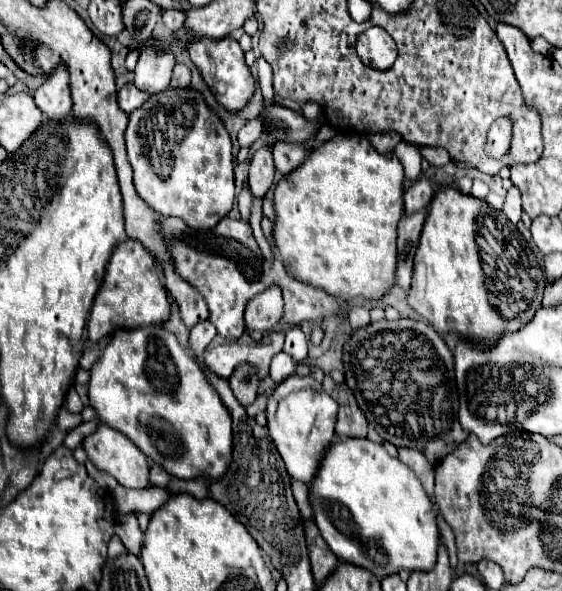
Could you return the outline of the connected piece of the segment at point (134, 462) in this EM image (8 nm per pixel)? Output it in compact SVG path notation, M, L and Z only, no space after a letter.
M102 425L94 435L82 441L88 459L102 471L108 471L120 485L130 489L150 487L148 461L128 437Z

